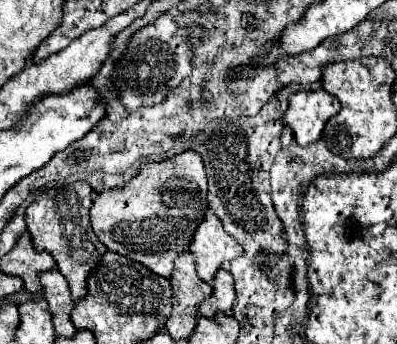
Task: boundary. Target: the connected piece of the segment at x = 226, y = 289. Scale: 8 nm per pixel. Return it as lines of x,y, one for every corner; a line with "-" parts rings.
226,269
216,271
216,277
212,279
212,287
214,287
212,297
198,305
198,313
204,317
214,317
214,313
218,311
230,311
236,299
234,279

